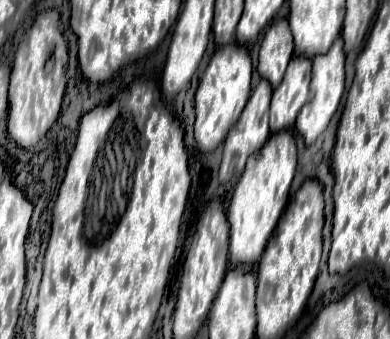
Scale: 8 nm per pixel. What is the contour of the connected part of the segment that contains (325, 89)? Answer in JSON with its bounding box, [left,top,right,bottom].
[295,36,345,144]

